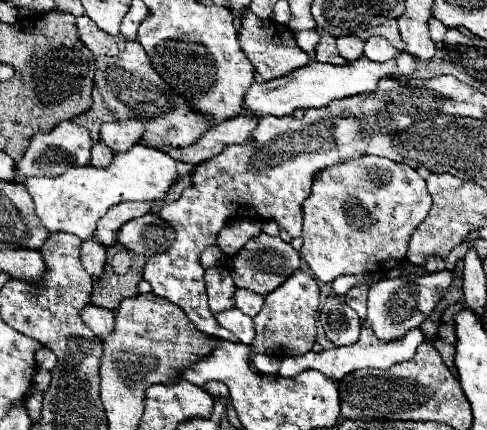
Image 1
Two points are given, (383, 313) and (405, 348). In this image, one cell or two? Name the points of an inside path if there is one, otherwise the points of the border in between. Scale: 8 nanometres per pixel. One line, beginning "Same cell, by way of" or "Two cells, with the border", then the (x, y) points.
Two cells, with the border (365, 320), (369, 322), (370, 327), (373, 327), (374, 335), (377, 336), (378, 339), (388, 341), (401, 339), (409, 330), (419, 327)

